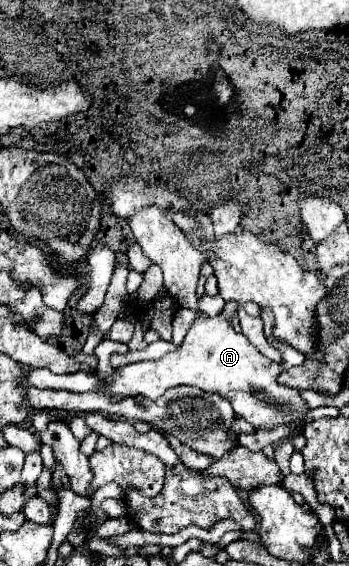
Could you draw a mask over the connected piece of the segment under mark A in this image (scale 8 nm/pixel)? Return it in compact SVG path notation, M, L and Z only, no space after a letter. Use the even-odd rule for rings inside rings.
M228 302L224 306L224 312L216 318L202 318L198 316L194 324L190 326L188 334L184 336L184 342L178 350L164 354L158 360L146 360L146 362L134 362L122 368L116 368L112 376L106 380L100 380L98 374L90 372L76 372L76 374L52 374L46 368L34 368L26 372L24 384L28 388L56 388L56 390L68 390L68 392L88 392L104 388L110 388L110 394L124 394L124 396L146 396L150 400L156 400L172 386L198 386L204 392L218 394L222 398L228 398L236 414L248 422L252 422L256 428L268 430L278 424L298 424L298 418L308 412L304 406L304 400L300 398L298 390L286 388L276 382L278 374L286 368L303 364L306 356L298 350L294 350L290 344L284 344L282 364L270 362L264 354L260 354L244 334L236 334L230 324L230 314L238 304Z

